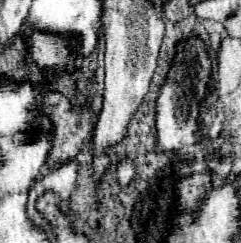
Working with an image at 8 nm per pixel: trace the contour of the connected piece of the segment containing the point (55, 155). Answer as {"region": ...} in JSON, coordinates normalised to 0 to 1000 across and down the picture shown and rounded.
{"region":[[[216,379],[216,387],[191,387],[166,420],[158,420],[158,461],[174,477],[191,477],[207,494],[207,551],[216,551],[216,609],[207,609],[207,634],[191,650],[191,691],[199,700],[224,700],[224,691],[249,691],[282,667],[299,667],[340,601],[349,601],[349,576],[365,568],[373,551],[373,494],[365,494],[365,469],[357,469],[357,436],[349,453],[332,453],[324,469],[307,469],[307,444],[299,428],[241,379]]]}

